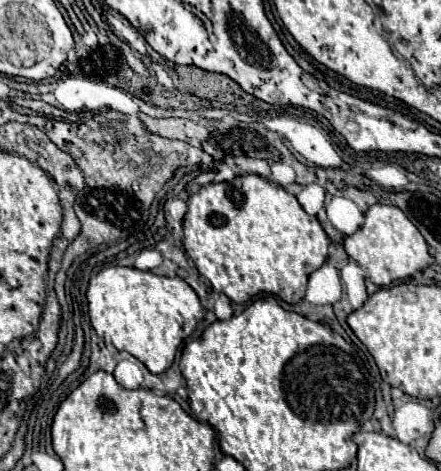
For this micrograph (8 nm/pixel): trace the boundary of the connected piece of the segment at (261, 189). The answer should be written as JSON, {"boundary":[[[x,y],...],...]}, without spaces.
{"boundary":[[[241,175],[229,183],[209,183],[197,195],[189,197],[189,211],[183,221],[183,246],[195,261],[197,271],[207,277],[217,293],[227,295],[233,303],[247,303],[261,293],[299,303],[305,297],[309,275],[319,269],[329,255],[329,237],[317,217],[307,215],[295,195],[275,187],[259,175]]]}

